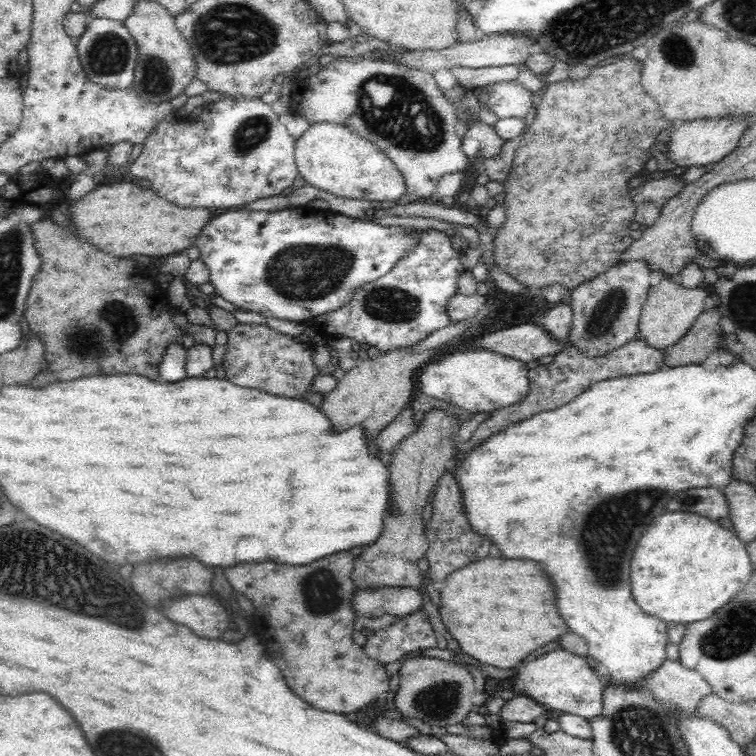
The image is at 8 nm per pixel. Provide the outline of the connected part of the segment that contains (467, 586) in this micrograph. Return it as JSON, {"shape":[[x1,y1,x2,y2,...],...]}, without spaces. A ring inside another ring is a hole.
{"shape":[[501,557,480,558,476,562,454,570,440,591,438,614,448,634,456,640,458,648,476,658,478,662,492,664,496,668,512,668,532,650,548,644,558,634,566,630,564,622,558,618,552,588,540,572,540,568,530,560,502,560]]}

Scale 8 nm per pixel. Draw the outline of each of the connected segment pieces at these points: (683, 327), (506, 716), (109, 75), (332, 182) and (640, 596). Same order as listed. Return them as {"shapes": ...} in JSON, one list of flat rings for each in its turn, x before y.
{"shapes":[[[664,276,660,283,648,289,645,305,638,321,638,336,650,347,658,351,665,351,666,348,677,344,693,325,696,317,708,307,710,291,703,287,682,288,671,283,669,277]],[[521,694,516,698,504,701,503,707,499,712,500,724,530,724,536,723,536,719,546,715,547,709,538,704,536,701,531,700,529,697]],[[106,17,90,18,82,36,74,41,80,67,90,83,106,90,124,90,131,87,136,68,137,46,120,21]],[[331,122,311,124,295,142,294,160,299,176,306,185,325,190,334,196,365,201,407,199,404,179,395,164,374,142,360,138,344,125]],[[682,511,666,512,654,518,652,524,634,552,631,568,632,595,645,614,667,624,699,622,726,606,738,590,746,589,754,570,746,546,732,530,724,529,708,517]]]}

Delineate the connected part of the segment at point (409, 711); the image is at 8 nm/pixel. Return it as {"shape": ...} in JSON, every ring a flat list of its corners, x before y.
{"shape":[[435,657,406,659,399,666,397,677,400,684,394,694,395,710,404,717,428,722,431,727,462,723,475,694,475,682,465,666]]}

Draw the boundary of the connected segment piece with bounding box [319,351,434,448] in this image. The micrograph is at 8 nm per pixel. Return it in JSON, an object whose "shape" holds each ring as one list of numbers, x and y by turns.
{"shape":[[386,352,380,360,362,360,360,366,356,365,345,374,342,380,337,381,334,390,324,395,319,406,321,413,329,419,329,425,334,430,348,430,352,426,361,426,366,436,366,446,374,448,377,434,390,424,395,416,408,404,412,396,414,376,434,352,415,352,414,356,406,352]]}

